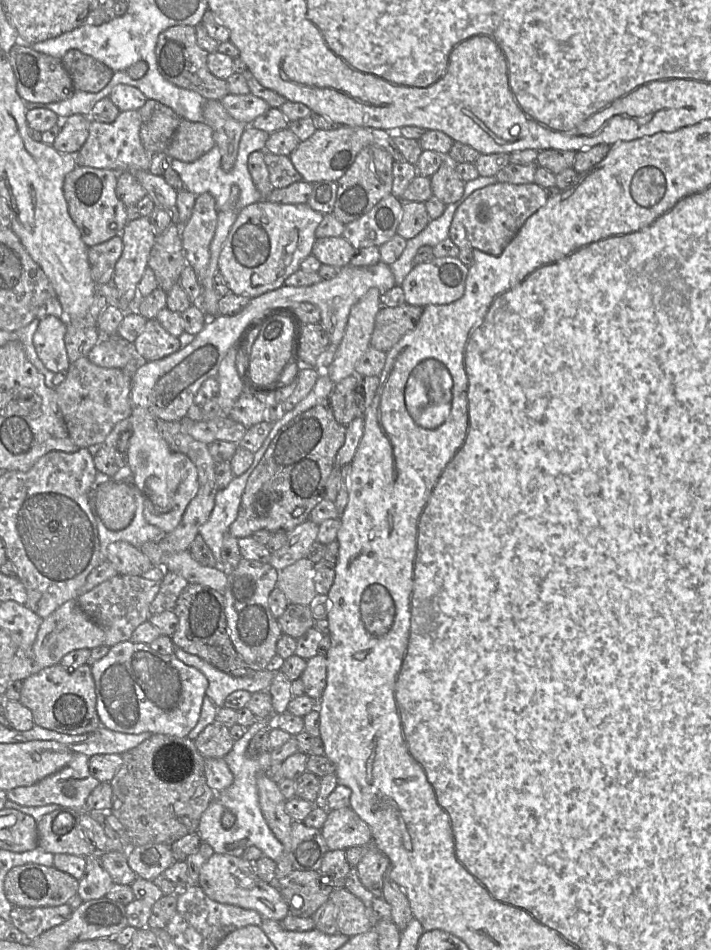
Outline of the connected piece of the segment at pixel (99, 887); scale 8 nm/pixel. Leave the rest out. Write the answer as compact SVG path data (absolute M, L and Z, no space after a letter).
M96 853L85 857L85 872L78 880L78 895L83 902L104 897L114 884L109 873L102 867L99 855Z

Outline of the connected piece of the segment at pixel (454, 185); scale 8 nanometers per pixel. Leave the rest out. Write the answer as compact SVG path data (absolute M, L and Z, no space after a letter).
M445 156L445 162L430 177L432 196L445 205L456 202L464 191L464 181L458 176L454 164Z

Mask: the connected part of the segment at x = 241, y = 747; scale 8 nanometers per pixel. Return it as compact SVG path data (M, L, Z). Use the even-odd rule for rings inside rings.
M275 715L269 718L257 718L246 728L243 736L236 740L231 751L224 757L226 764L231 770L234 781L232 785L223 791L216 793L214 799L203 812L197 833L202 842L209 844L215 853L241 857L244 850L249 846L256 846L263 855L275 861L282 856L284 846L269 828L259 804L257 777L259 773L267 773L271 761L271 752L266 752L259 758L247 757L247 747L254 735L263 727L275 725ZM225 810L230 810L236 816L236 821L230 829L223 828L221 818Z

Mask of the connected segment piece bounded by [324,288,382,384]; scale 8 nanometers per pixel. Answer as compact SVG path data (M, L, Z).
M370 288L350 309L344 335L332 363L324 370L334 384L354 374L359 359L370 347L375 317L382 307L382 291Z

